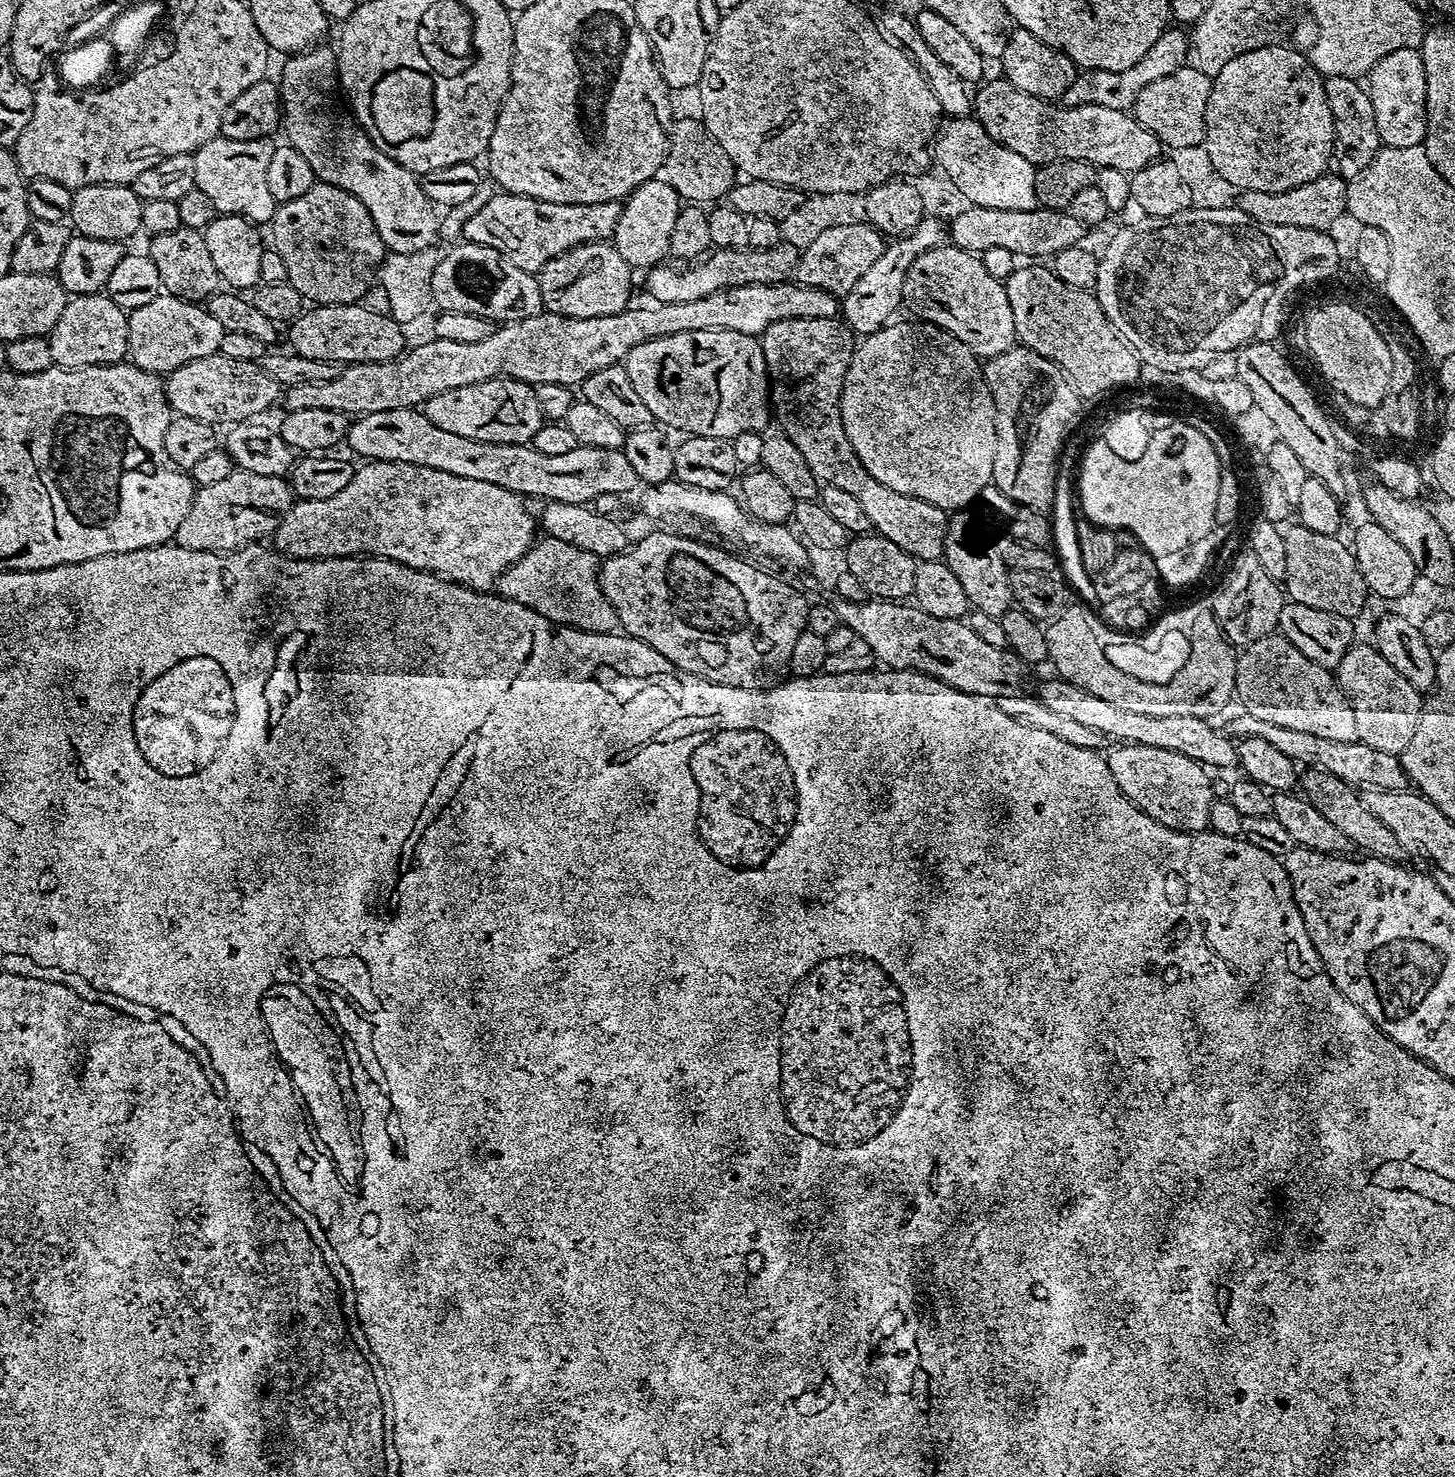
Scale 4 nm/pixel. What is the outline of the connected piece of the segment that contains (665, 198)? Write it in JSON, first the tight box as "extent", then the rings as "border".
{"extent":[610,178,682,270],"border":[[[653,178],[642,182],[623,201],[610,243],[626,258],[633,270],[651,270],[661,263],[663,256],[669,255],[670,230],[674,230],[674,218],[680,213],[682,201],[674,189],[663,180]]]}

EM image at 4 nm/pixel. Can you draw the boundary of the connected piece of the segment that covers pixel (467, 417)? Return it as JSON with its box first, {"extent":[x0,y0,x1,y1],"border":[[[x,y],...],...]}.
{"extent":[422,378,546,444],"border":[[[501,378],[487,380],[470,386],[458,386],[458,390],[450,390],[441,396],[433,396],[422,411],[422,419],[429,428],[439,432],[441,436],[458,434],[458,438],[470,438],[478,442],[490,442],[491,444],[528,444],[534,434],[543,428],[546,421],[544,415],[537,408],[536,394],[533,385],[521,380]]]}

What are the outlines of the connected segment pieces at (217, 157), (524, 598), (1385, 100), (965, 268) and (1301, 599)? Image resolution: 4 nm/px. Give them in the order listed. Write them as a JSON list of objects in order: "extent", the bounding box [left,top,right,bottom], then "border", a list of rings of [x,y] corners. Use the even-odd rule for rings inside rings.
[{"extent":[191,138,278,234],"border":[[[217,138],[196,153],[191,161],[192,187],[214,210],[217,221],[224,226],[235,226],[248,234],[260,232],[275,221],[278,202],[266,190],[266,156],[268,148],[263,143],[231,144]]]},{"extent":[499,539,605,630],"border":[[[549,539],[547,543],[537,543],[529,548],[528,553],[500,577],[499,595],[532,609],[557,626],[571,626],[577,630],[595,629],[604,620],[605,601],[600,598],[592,601],[590,593],[580,592],[580,587],[588,580],[584,571],[594,563],[593,557],[562,541]]]},{"extent":[1366,47,1426,133],"border":[[[1419,47],[1416,48],[1392,48],[1384,52],[1372,64],[1366,79],[1368,97],[1374,102],[1374,122],[1378,122],[1381,133],[1404,132],[1421,123],[1424,119],[1424,107],[1426,106],[1426,74],[1424,73],[1424,58]]]},{"extent":[900,242,1017,358],"border":[[[951,242],[941,243],[935,248],[928,248],[906,270],[900,295],[903,303],[913,317],[925,324],[933,324],[949,332],[958,342],[962,342],[978,358],[987,358],[1002,354],[1017,343],[1014,330],[1014,314],[1010,311],[1010,300],[1004,289],[1005,281],[994,278],[994,274],[982,266],[979,255],[956,247]]]},{"extent":[1283,522,1366,614],"border":[[[1299,522],[1289,523],[1283,529],[1286,542],[1286,592],[1295,603],[1318,610],[1352,614],[1362,604],[1366,589],[1356,565],[1351,547],[1336,536],[1318,534]],[[1289,526],[1289,528],[1287,528]],[[1288,584],[1288,588],[1287,588]]]}]

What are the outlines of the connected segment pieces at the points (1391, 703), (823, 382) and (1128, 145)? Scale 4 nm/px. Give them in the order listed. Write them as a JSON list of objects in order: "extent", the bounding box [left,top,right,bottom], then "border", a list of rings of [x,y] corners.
[{"extent":[1334,643,1422,754],"border":[[[1353,643],[1336,665],[1334,675],[1354,710],[1356,739],[1374,750],[1399,754],[1414,736],[1422,711],[1421,693],[1371,643]]]},{"extent":[759,318,949,562],"border":[[[826,318],[778,320],[759,333],[760,350],[770,381],[770,404],[775,419],[776,416],[780,419],[779,431],[798,448],[806,460],[806,466],[810,466],[814,478],[821,485],[838,486],[838,490],[848,491],[858,501],[866,518],[870,518],[875,535],[890,538],[894,546],[900,547],[917,562],[939,560],[944,555],[944,530],[948,525],[949,513],[930,502],[922,502],[922,498],[898,494],[898,490],[882,486],[882,482],[878,482],[878,478],[874,478],[870,470],[862,466],[858,454],[854,454],[854,446],[850,446],[850,438],[846,438],[846,430],[840,421],[840,388],[844,385],[844,373],[848,370],[850,344],[848,348],[845,329],[836,323],[835,319]]]},{"extent":[975,79,1161,174],"border":[[[1006,79],[990,80],[981,83],[977,92],[975,89],[975,119],[990,138],[1014,150],[1014,154],[1022,154],[1022,158],[1034,165],[1049,160],[1086,160],[1093,166],[1114,166],[1131,174],[1161,155],[1160,137],[1131,111],[1101,104],[1061,106],[1018,90]]]}]

